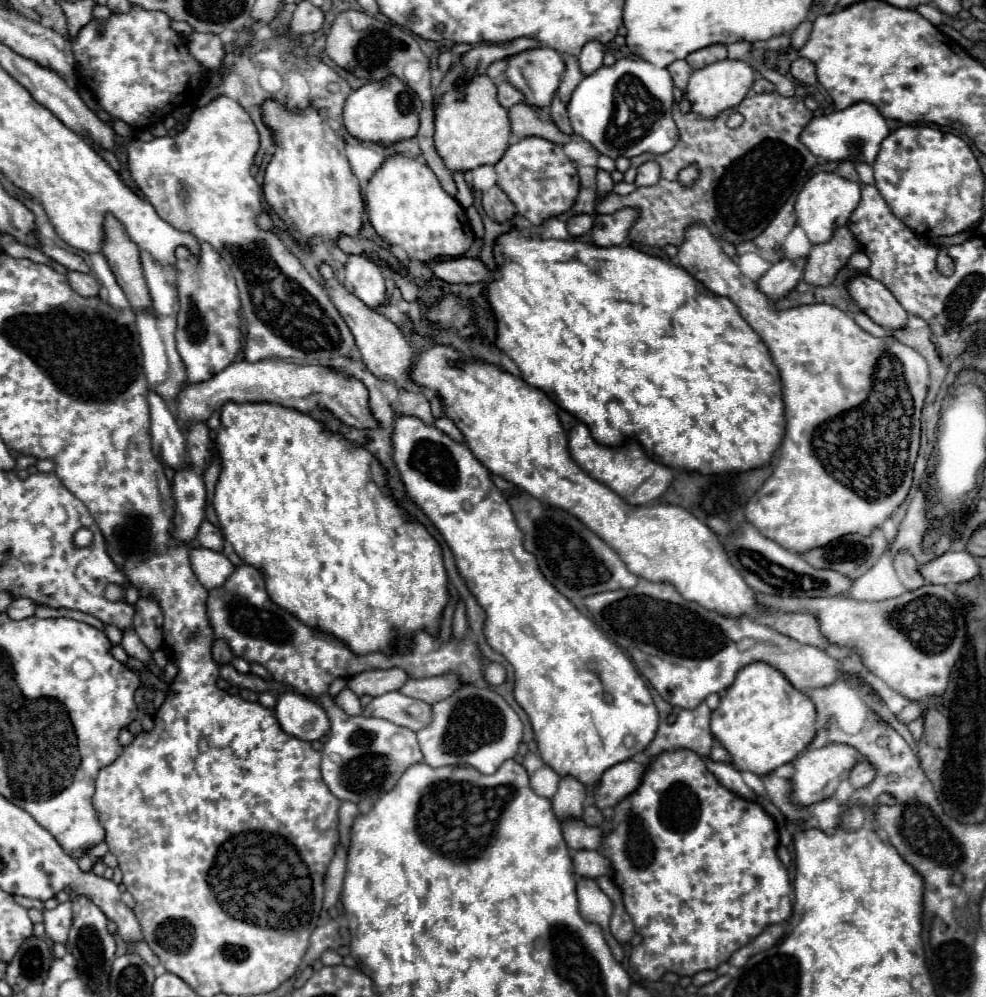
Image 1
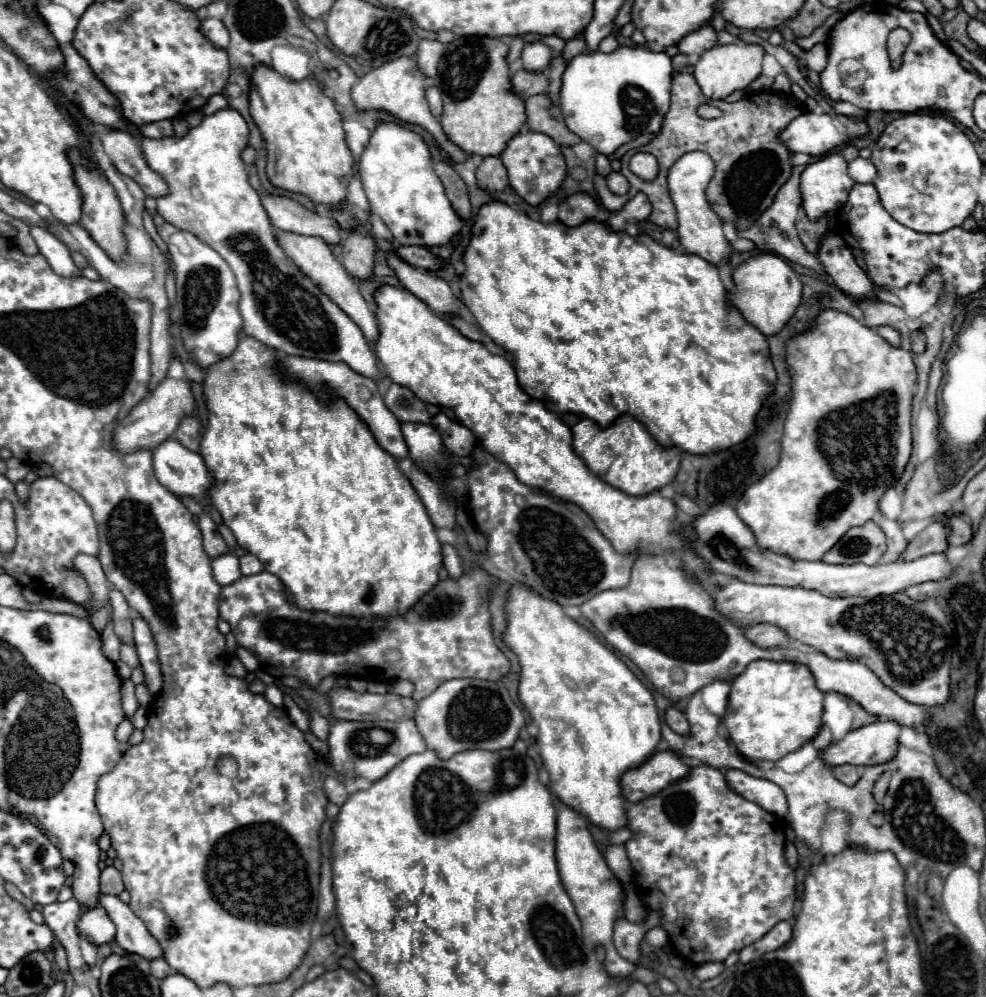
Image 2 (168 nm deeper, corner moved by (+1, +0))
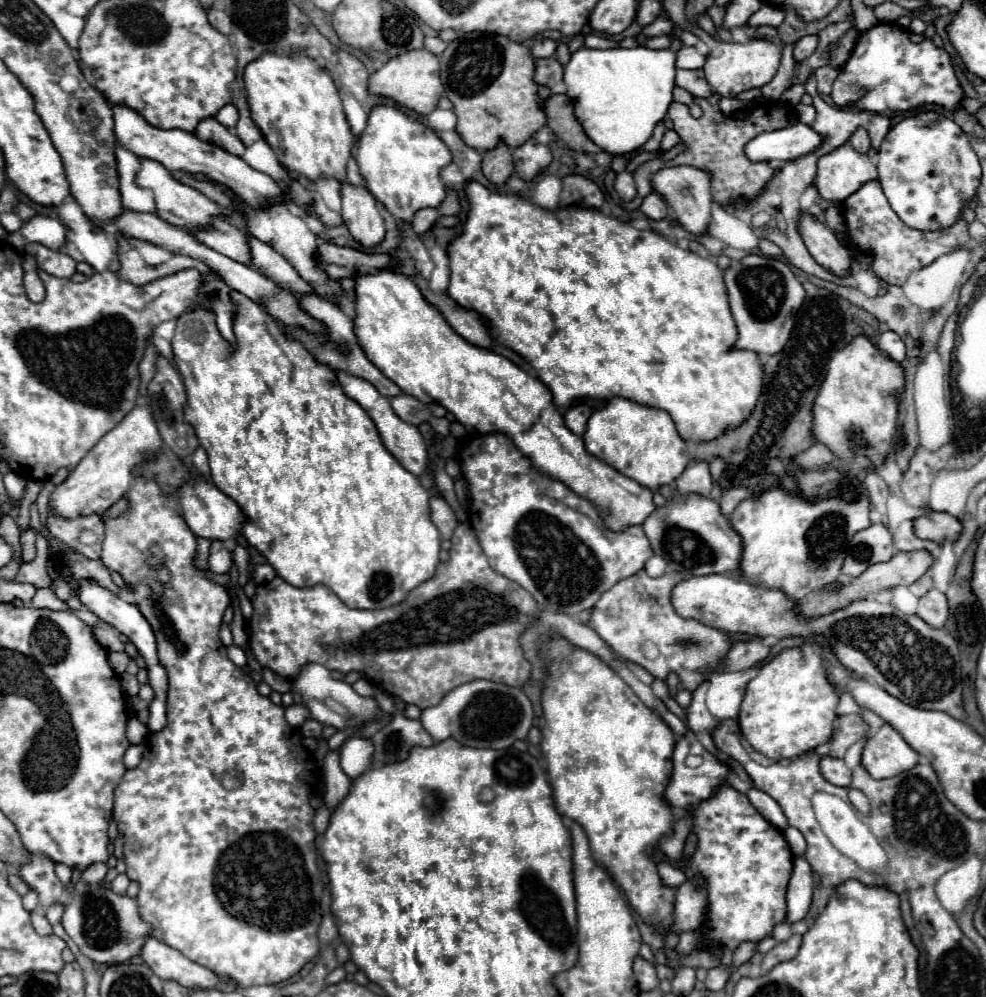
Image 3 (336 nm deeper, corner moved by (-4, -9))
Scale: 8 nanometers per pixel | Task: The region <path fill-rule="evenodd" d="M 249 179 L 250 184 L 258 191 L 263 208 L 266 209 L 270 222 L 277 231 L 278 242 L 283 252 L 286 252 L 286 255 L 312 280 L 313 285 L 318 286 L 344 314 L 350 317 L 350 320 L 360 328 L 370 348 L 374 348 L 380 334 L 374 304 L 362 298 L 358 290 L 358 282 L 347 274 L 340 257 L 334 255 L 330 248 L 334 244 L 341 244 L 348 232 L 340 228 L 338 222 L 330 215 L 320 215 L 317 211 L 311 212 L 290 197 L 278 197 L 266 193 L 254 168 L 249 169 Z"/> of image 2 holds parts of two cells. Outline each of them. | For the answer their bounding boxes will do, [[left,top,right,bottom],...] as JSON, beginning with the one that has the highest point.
[[249,168,347,246],[277,231,380,348]]

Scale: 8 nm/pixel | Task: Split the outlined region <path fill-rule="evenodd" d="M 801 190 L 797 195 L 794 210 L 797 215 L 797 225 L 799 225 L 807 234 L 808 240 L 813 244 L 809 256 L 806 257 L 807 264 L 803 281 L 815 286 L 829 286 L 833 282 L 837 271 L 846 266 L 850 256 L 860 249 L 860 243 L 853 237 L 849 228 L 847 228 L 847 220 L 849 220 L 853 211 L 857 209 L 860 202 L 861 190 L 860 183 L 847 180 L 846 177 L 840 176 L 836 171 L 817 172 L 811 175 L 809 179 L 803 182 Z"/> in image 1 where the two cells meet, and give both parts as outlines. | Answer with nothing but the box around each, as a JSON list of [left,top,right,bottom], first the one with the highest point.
[[794,171,860,244],[803,225,860,286]]

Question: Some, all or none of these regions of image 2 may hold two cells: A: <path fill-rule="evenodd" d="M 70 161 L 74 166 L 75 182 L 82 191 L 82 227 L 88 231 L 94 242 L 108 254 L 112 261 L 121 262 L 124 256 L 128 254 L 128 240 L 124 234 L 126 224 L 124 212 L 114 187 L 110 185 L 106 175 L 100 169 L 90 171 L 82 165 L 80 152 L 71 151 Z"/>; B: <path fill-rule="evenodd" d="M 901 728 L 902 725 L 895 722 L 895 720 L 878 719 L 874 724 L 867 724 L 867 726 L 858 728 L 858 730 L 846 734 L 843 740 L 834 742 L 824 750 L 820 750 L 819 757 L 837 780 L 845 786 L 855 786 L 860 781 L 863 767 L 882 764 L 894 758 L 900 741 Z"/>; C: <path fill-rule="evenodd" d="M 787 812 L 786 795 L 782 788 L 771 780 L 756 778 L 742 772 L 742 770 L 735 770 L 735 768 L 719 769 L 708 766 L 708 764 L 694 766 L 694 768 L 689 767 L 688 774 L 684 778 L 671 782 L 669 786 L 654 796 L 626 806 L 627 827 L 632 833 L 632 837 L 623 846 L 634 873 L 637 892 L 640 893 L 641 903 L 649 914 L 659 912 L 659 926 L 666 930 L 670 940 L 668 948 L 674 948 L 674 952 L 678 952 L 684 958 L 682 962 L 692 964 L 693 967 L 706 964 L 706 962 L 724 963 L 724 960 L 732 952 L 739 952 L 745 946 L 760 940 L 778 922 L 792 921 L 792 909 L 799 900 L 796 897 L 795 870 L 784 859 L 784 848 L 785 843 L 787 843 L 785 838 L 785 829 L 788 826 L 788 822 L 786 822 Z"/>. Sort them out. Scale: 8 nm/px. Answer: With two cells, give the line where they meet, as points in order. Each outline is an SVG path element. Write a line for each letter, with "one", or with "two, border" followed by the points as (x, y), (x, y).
A: one
B: two, border (861, 768), (850, 763), (843, 763), (835, 765), (830, 770)
C: two, border (723, 769), (725, 782), (731, 788), (747, 799), (753, 800), (767, 811), (785, 819)

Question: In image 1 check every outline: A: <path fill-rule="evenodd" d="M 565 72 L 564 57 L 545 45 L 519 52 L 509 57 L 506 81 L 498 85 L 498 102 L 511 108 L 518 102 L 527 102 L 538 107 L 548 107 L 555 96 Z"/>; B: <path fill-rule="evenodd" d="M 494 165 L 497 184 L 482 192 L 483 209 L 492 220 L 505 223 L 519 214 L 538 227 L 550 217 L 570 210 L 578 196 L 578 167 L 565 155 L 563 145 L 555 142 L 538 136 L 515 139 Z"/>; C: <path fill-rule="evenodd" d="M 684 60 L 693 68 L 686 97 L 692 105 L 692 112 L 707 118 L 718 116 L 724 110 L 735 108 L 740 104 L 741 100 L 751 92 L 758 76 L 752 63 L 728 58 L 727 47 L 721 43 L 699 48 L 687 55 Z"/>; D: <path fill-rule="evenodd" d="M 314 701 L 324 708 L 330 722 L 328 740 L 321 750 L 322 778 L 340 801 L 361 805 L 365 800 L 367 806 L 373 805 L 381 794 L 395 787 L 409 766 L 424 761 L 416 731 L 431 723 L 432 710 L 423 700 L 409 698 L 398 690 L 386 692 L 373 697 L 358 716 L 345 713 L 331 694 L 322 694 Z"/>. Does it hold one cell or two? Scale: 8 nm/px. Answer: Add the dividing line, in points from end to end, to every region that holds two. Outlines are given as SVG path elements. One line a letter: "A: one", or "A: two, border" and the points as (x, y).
A: two, border (506, 81), (508, 80), (522, 93), (524, 101)
B: two, border (496, 184), (510, 199), (516, 213)
C: two, border (727, 58), (725, 57), (693, 70)
D: two, border (361, 715), (388, 719), (392, 723), (409, 727), (415, 731)

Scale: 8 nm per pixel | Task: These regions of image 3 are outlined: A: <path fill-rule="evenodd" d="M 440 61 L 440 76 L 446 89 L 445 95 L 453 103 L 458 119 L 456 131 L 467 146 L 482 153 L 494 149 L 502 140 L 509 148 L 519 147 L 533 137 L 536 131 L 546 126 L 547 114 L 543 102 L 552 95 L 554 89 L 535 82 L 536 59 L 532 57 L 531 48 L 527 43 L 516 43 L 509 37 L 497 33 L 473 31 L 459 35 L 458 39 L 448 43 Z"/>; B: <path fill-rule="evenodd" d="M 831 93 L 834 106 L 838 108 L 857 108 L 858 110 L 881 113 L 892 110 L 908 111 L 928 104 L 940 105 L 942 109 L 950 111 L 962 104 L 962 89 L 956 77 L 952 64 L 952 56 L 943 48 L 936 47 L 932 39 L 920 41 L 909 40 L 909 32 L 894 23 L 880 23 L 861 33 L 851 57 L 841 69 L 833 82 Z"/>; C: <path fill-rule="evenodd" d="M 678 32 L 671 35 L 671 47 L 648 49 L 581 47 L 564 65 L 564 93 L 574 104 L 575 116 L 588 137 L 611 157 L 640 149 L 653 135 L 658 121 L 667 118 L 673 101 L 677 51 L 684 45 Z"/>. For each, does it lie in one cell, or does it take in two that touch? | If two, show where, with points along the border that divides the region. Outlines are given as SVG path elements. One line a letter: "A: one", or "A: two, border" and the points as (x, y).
A: one
B: one
C: one

